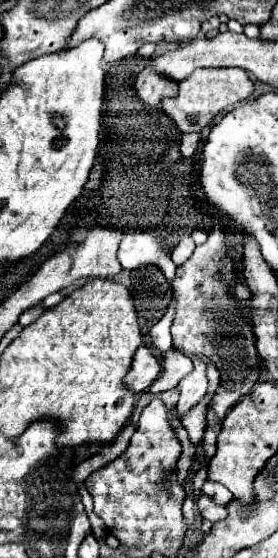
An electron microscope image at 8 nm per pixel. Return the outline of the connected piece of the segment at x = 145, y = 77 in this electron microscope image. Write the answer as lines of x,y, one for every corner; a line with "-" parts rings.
147,66
135,80
135,90
139,98
149,104
151,108
159,108
159,102
167,96
177,96
177,82
171,82
171,78
163,78
163,74
151,70

